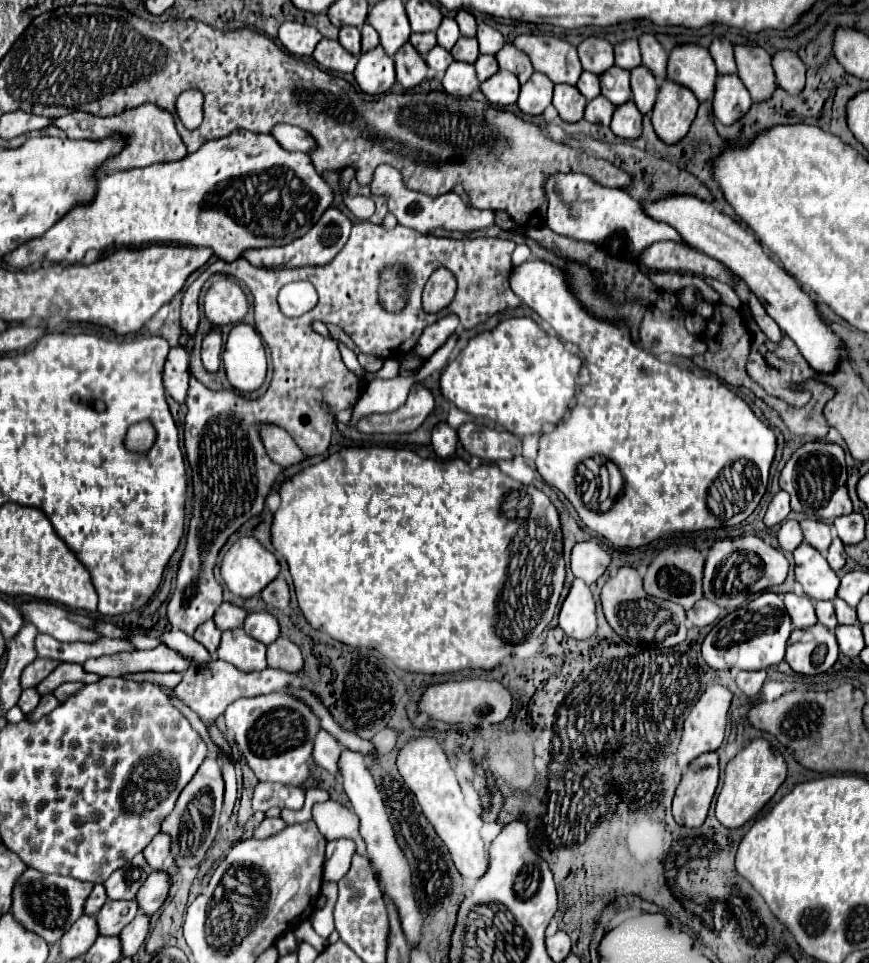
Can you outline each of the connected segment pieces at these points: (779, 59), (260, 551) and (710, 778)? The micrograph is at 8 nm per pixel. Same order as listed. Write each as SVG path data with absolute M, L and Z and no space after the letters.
M776 51L772 57L772 67L776 73L776 83L784 87L788 93L796 93L804 89L804 75L806 75L806 65L794 51Z
M240 537L226 551L220 565L224 585L240 597L260 593L278 573L278 559L254 537Z
M710 751L696 757L676 789L672 813L676 823L700 827L708 815L714 791L718 785L718 753Z

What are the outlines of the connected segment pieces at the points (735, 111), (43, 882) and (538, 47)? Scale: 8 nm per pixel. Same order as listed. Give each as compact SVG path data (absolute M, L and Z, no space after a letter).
M736 73L718 75L714 89L714 115L720 123L734 123L752 105L752 97Z
M28 869L20 877L20 883L16 883L14 887L12 913L16 915L16 919L20 919L20 923L24 923L24 927L38 933L48 943L58 943L68 927L72 927L72 923L82 915L84 903L92 893L92 887L94 883L84 883L60 875L44 875L36 869Z
M518 35L514 45L530 57L534 71L548 75L554 83L576 85L582 65L576 47L568 41L550 35Z

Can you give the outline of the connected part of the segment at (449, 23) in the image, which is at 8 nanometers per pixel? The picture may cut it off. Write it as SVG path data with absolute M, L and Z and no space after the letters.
M444 17L438 31L436 31L436 37L438 37L438 45L450 51L454 47L454 43L458 41L458 37L460 37L458 23L452 17Z

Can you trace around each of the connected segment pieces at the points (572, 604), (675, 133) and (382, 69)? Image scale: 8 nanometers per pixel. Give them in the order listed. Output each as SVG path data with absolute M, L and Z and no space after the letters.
M580 579L572 581L558 615L558 627L562 627L562 631L574 639L586 639L594 633L596 629L594 599L584 581Z
M664 79L652 109L652 125L658 137L666 143L680 141L688 133L698 105L696 95L688 87Z
M382 47L366 51L360 55L358 65L354 69L354 77L362 91L366 93L386 93L396 77L394 77L394 59L386 55Z

